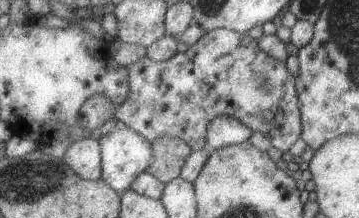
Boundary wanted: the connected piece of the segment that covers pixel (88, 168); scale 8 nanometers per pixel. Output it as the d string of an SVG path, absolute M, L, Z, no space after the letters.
M77 140L70 144L63 158L80 178L91 181L103 179L103 152L99 140Z

